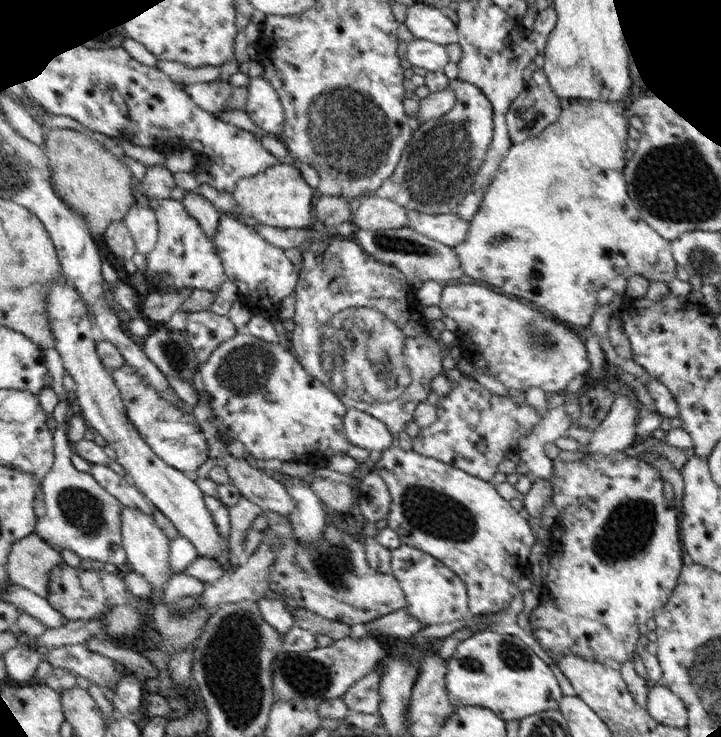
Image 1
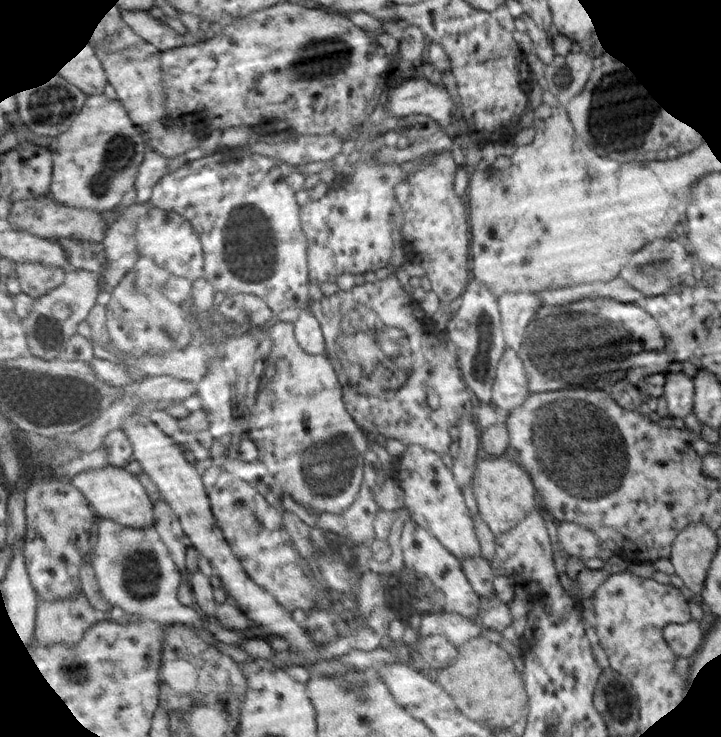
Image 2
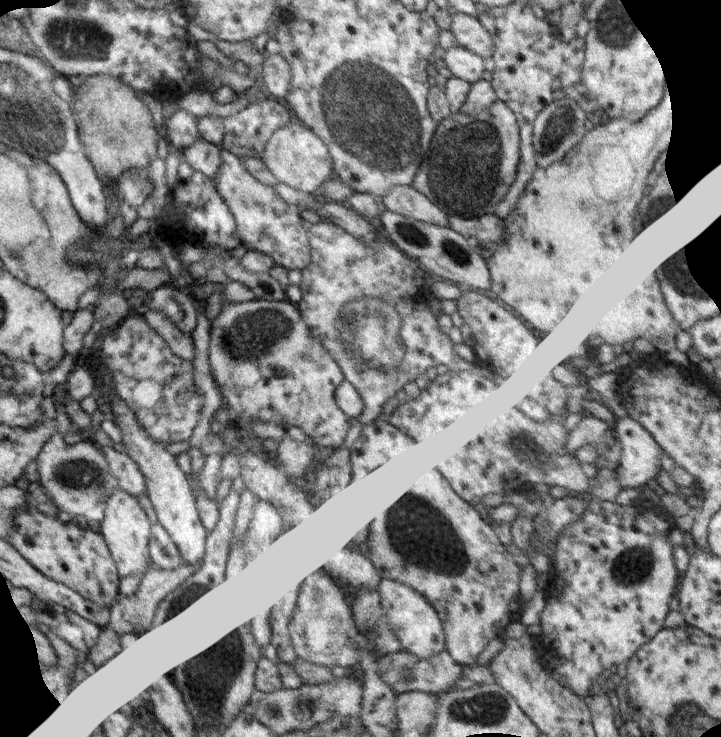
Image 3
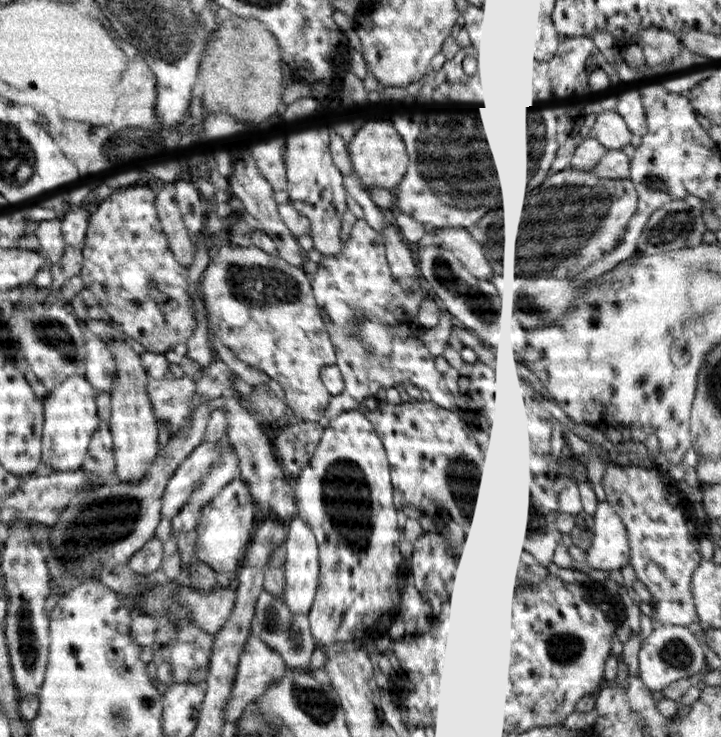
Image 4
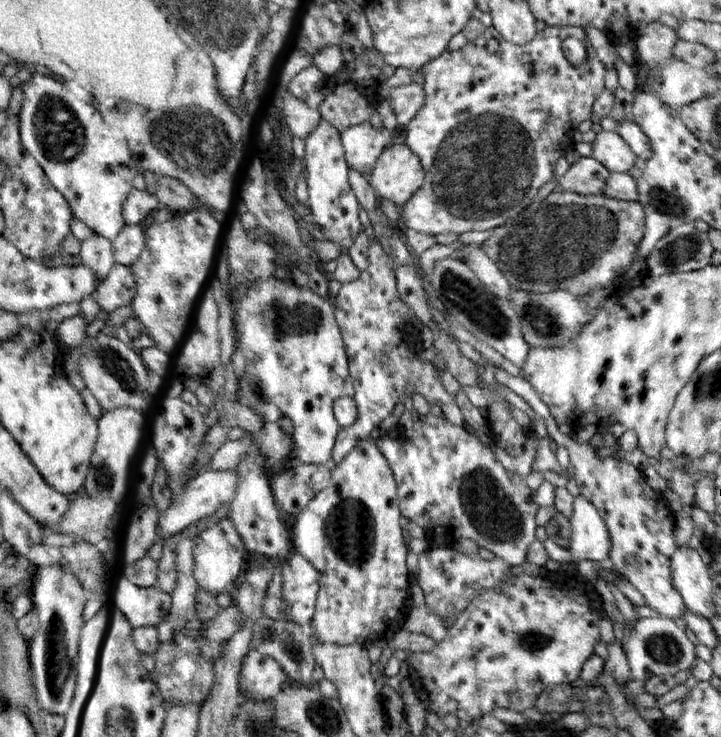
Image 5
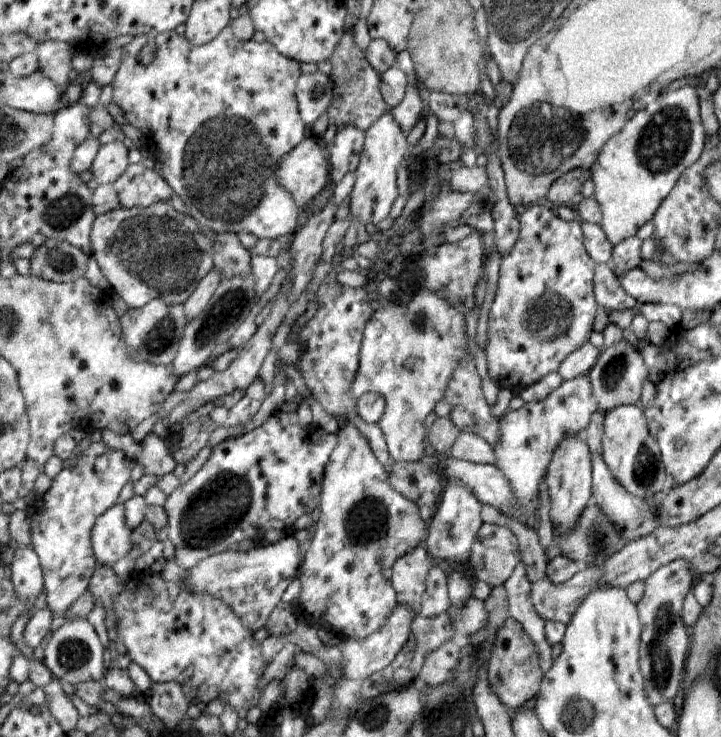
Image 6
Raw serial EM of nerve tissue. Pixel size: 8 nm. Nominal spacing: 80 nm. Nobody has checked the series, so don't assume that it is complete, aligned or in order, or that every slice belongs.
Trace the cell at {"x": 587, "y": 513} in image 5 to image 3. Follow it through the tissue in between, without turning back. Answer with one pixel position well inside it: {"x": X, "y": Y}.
{"x": 641, "y": 464}

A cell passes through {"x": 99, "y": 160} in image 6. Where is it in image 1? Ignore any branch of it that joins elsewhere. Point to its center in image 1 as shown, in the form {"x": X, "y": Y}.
{"x": 418, "y": 54}

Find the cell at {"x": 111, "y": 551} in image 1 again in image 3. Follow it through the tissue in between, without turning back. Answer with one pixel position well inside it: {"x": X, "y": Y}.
{"x": 74, "y": 477}

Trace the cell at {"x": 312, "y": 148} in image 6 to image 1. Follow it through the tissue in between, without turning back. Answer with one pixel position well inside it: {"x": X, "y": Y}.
{"x": 280, "y": 197}

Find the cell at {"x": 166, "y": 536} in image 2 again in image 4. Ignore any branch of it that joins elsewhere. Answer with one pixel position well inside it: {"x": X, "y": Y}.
{"x": 100, "y": 369}

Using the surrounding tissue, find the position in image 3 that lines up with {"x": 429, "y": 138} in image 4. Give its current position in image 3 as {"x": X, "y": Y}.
{"x": 339, "y": 116}

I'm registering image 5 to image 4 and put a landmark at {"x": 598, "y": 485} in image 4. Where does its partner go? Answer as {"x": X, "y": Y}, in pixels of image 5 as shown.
{"x": 568, "y": 481}

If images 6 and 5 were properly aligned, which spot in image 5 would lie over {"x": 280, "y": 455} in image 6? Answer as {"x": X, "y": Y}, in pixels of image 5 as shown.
{"x": 437, "y": 454}

